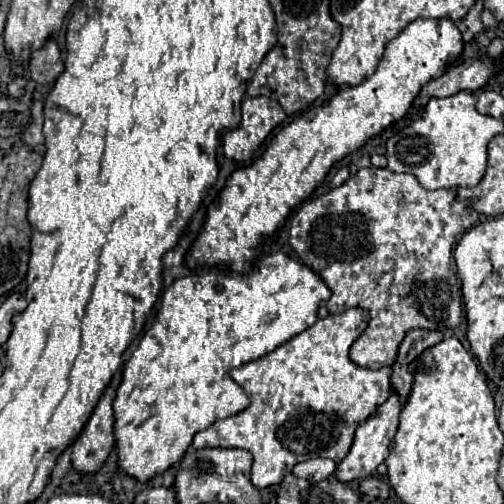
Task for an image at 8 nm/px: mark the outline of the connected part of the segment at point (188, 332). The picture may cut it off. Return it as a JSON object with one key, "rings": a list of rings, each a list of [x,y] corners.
{"rings":[[[285,253],[257,259],[249,273],[233,273],[217,267],[201,275],[177,279],[163,293],[161,309],[125,363],[121,383],[115,391],[113,433],[119,471],[145,483],[175,465],[185,455],[185,449],[191,445],[197,431],[207,429],[217,419],[225,419],[247,409],[249,397],[239,385],[235,385],[229,371],[271,353],[281,343],[311,327],[317,321],[319,303],[329,299],[329,295],[331,291],[319,275],[315,275],[299,259],[287,259]]]}

